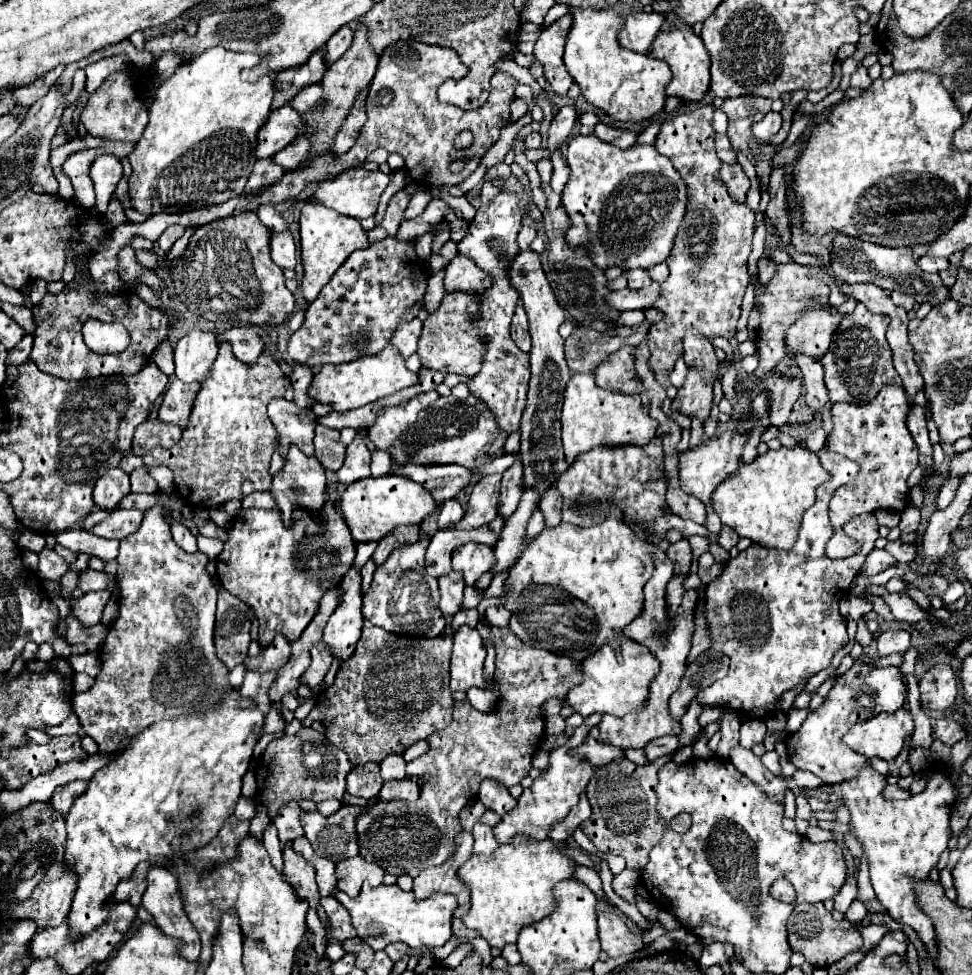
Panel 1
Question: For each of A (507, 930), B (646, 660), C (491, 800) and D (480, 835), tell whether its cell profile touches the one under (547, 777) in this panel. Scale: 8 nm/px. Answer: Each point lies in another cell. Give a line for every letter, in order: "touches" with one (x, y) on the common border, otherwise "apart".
A: touches (526, 837)
B: touches (593, 713)
C: touches (511, 809)
D: touches (495, 836)

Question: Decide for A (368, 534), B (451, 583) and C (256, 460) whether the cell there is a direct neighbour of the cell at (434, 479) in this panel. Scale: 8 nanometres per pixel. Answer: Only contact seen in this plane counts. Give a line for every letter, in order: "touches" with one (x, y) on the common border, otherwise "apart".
A: touches (419, 484)
B: apart
C: apart

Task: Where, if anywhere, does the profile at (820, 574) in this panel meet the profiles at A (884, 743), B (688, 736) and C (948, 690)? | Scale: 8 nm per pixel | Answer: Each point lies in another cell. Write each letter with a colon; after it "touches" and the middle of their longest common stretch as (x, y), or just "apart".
A: apart
B: touches (699, 702)
C: apart

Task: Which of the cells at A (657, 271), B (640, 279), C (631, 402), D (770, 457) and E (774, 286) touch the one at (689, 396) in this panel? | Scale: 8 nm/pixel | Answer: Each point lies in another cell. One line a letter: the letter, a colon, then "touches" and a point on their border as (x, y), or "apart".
A: apart
B: apart
C: apart
D: apart
E: apart

